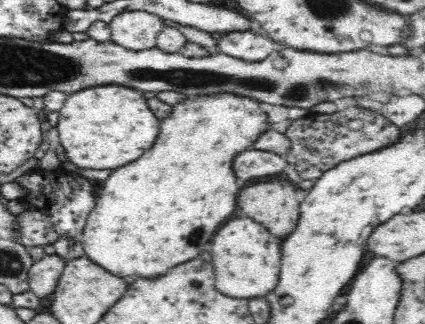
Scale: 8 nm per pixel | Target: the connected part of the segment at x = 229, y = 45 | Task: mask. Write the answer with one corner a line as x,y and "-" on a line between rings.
255,31
224,33
217,39
220,53
245,60
246,62
260,62
268,58
272,53
278,52
274,48
274,42
270,37
261,35

